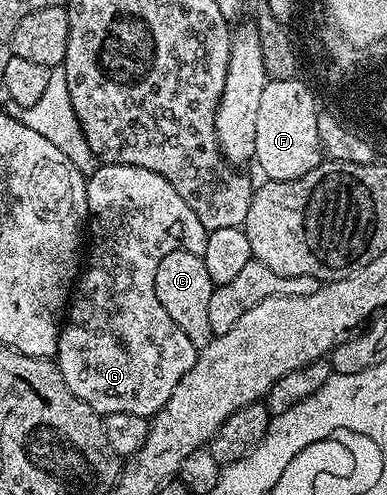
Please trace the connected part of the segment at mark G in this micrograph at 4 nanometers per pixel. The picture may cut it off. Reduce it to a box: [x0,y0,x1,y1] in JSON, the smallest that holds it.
[55,164,209,418]

